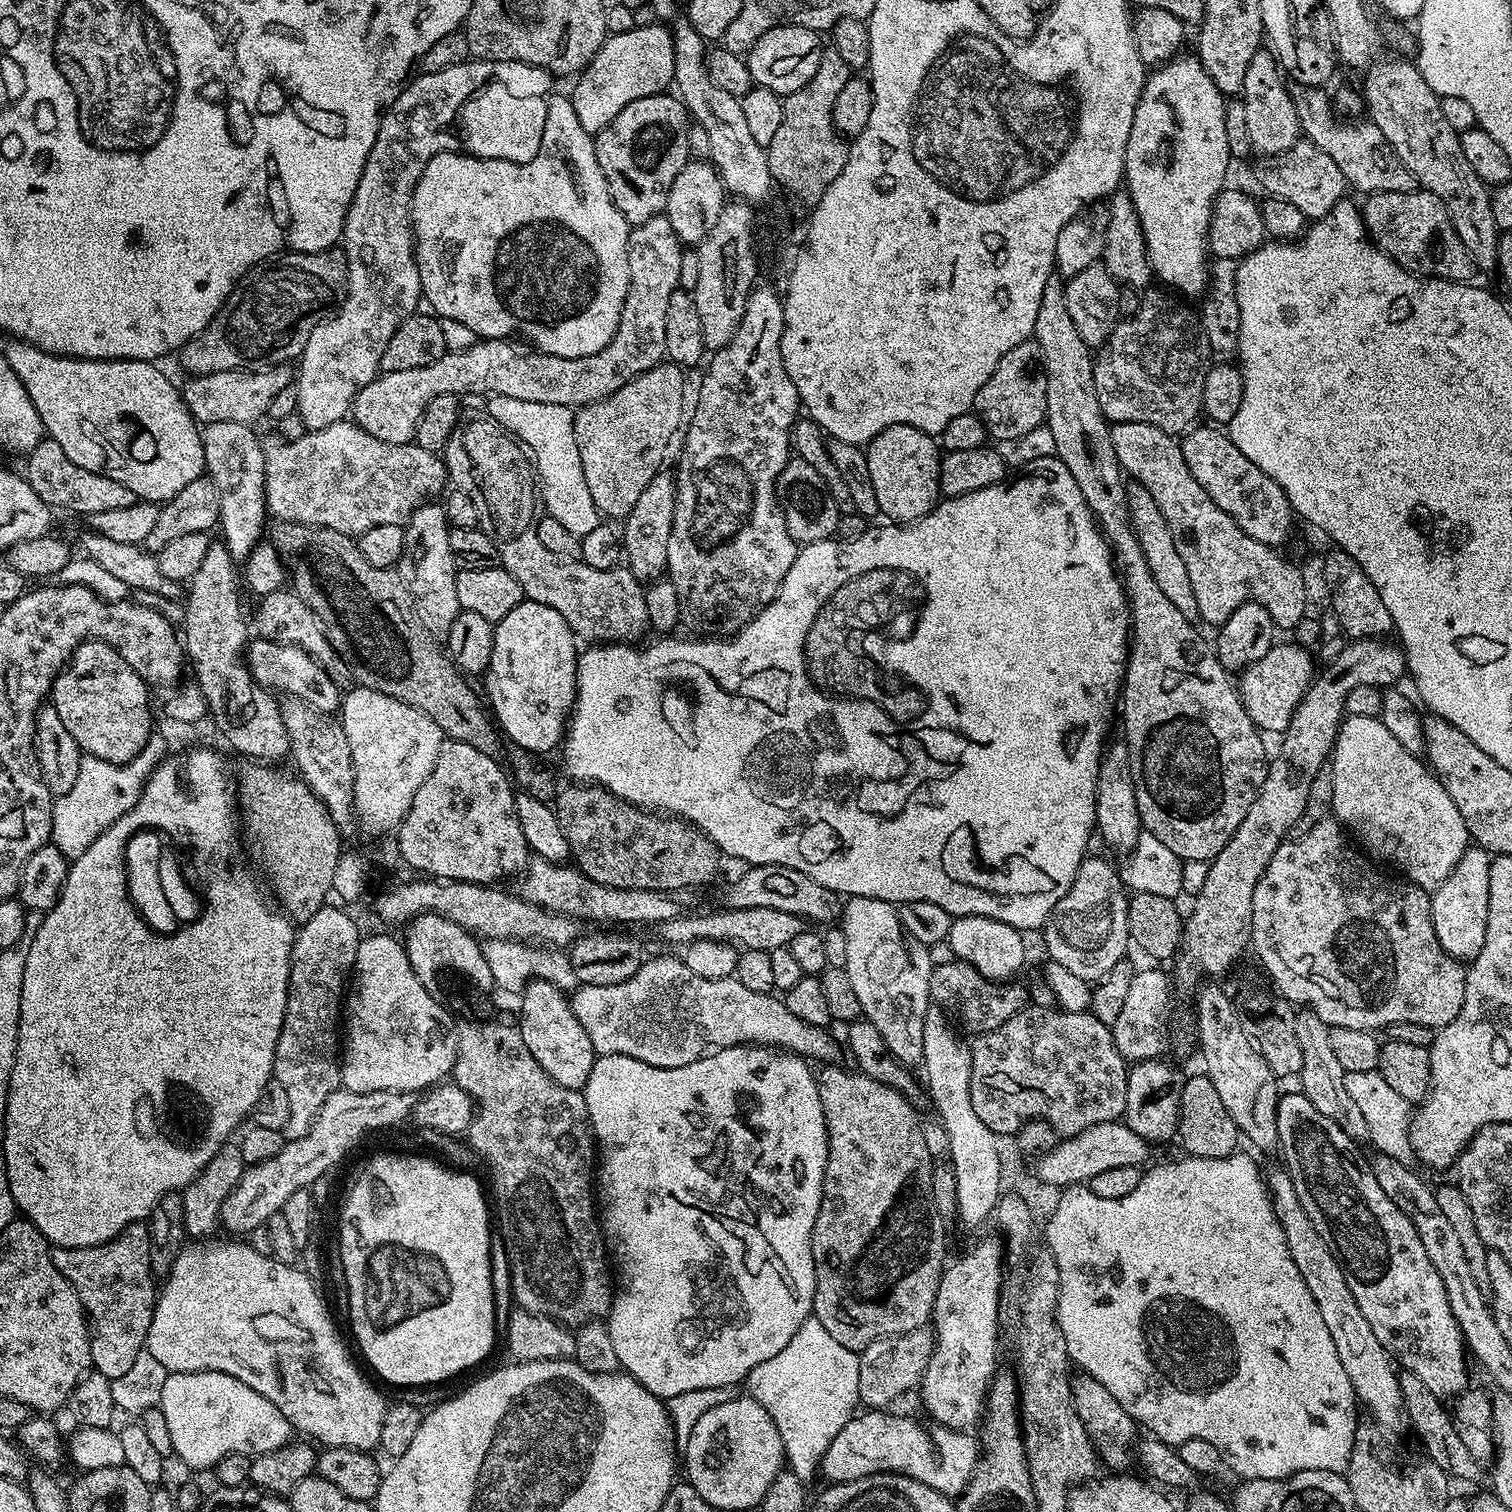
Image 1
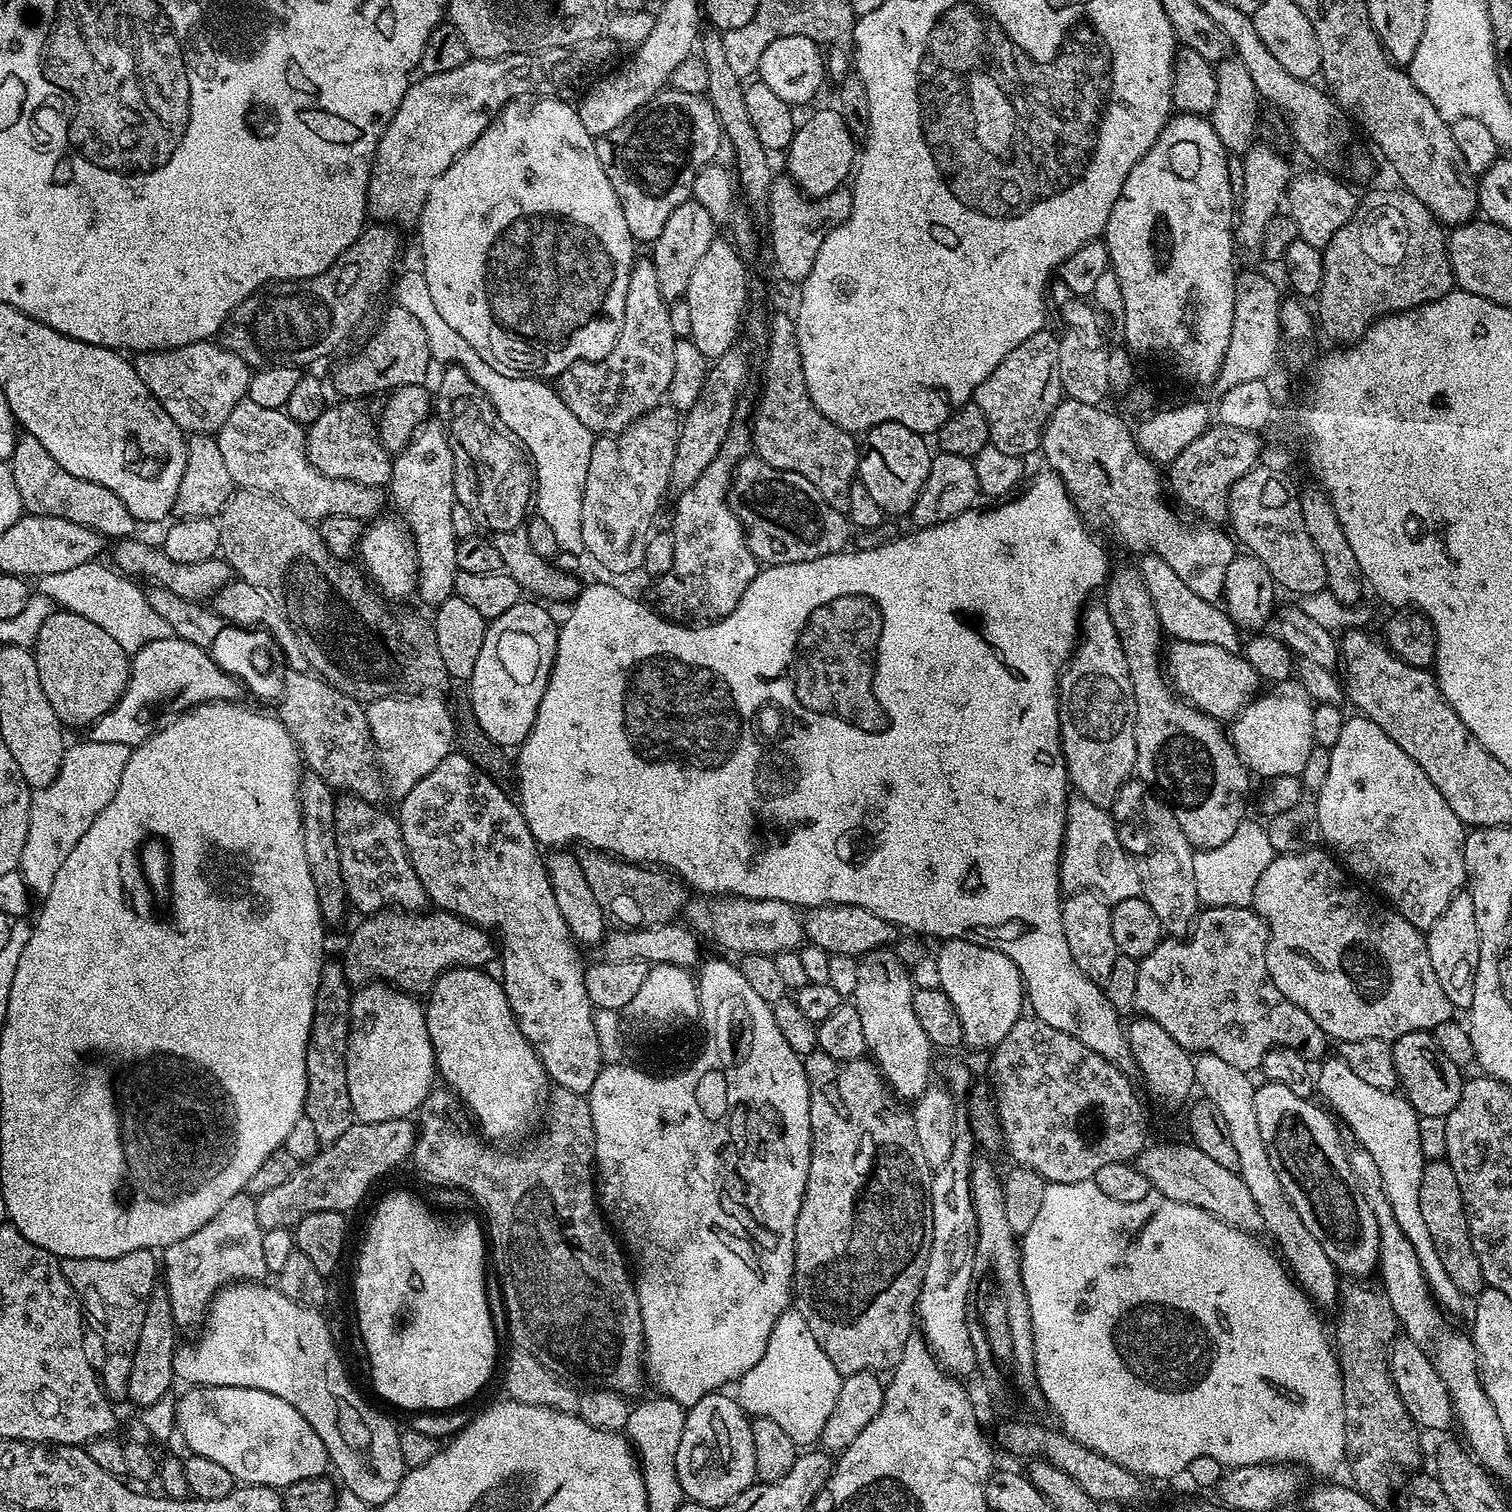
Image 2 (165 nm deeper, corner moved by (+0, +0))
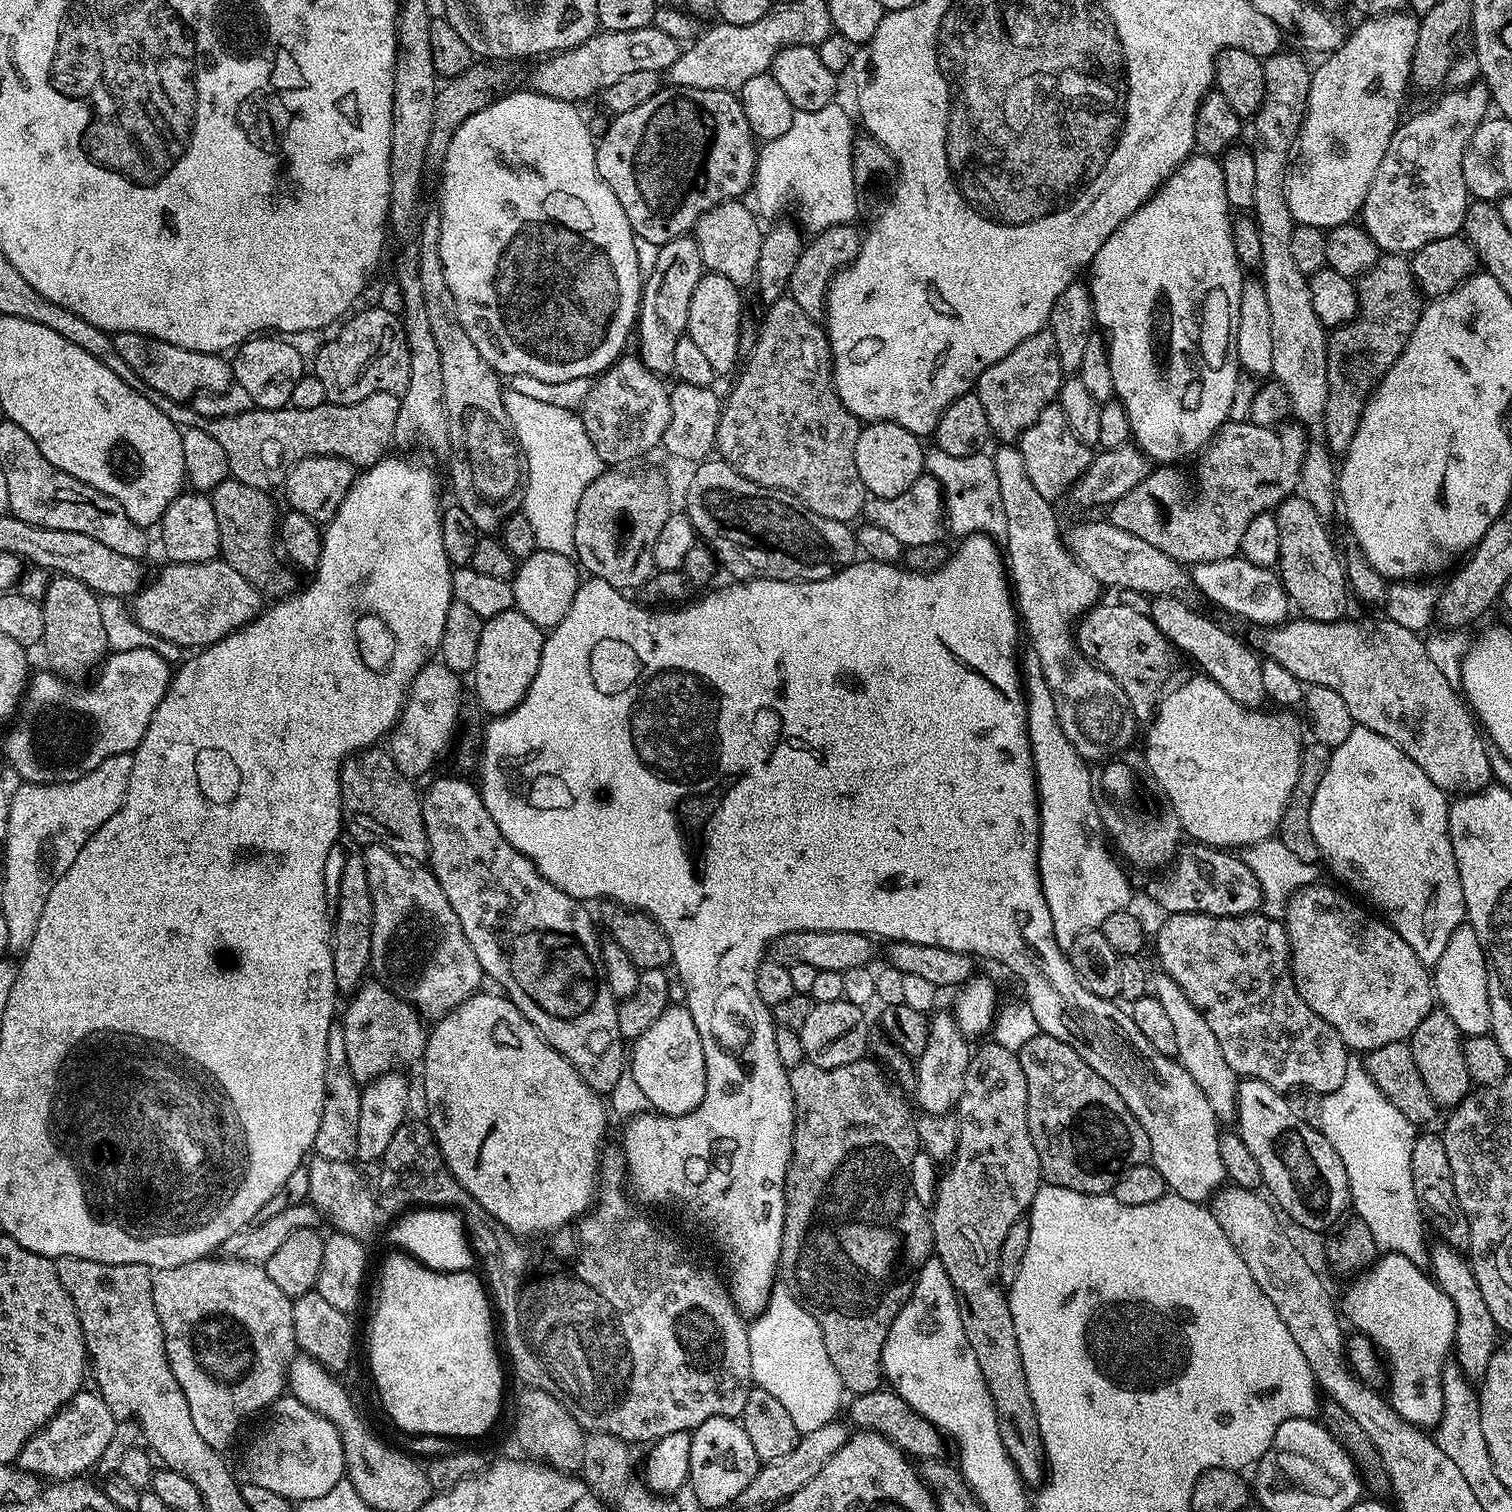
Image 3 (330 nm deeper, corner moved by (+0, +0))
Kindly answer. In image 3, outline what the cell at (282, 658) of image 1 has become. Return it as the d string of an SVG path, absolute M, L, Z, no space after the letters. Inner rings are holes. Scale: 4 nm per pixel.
M149 648L112 652L99 665L96 681L89 688L69 682L51 670L43 670L31 677L20 706L15 713L16 725L4 736L4 756L25 784L65 784L82 778L98 762L106 762L114 754L135 752L142 742L142 734L150 722L152 712L162 702L168 682L174 672L167 660Z

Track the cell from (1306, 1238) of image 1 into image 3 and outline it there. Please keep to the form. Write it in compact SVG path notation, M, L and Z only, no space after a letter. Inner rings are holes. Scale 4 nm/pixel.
M1163 970L1157 971L1150 980L1150 992L1162 1002L1162 1007L1166 1009L1166 1014L1174 1025L1174 1035L1178 1038L1178 1054L1175 1059L1180 1061L1181 1066L1198 1082L1198 1090L1206 1094L1206 1100L1210 1102L1210 1108L1214 1110L1217 1121L1228 1122L1236 1119L1236 1099L1238 1098L1238 1086L1240 1080L1236 1072L1230 1070L1230 1062L1226 1062L1226 1054L1222 1054L1222 1046L1218 1046L1218 1037L1214 1030L1206 1023L1206 1018L1182 994L1182 988L1165 974Z

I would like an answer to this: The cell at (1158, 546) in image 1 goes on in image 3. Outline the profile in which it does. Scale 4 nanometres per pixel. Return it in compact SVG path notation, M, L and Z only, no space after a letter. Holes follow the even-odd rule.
M1157 596L1151 601L1150 615L1152 621L1156 623L1161 634L1167 638L1169 645L1173 649L1181 648L1200 667L1197 669L1203 675L1209 676L1222 690L1226 690L1226 694L1230 694L1230 698L1234 698L1234 702L1238 702L1242 707L1249 710L1263 709L1265 707L1264 702L1266 703L1269 697L1263 685L1263 666L1257 649L1251 643L1249 643L1250 645L1243 644L1234 633L1227 632L1222 625L1215 624L1208 617L1202 616L1198 612L1191 612L1182 601L1183 599L1174 596Z

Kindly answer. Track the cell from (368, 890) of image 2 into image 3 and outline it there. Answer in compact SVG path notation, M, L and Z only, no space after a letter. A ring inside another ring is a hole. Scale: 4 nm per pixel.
M369 844L363 849L362 855L366 862L366 879L370 882L370 898L374 902L370 968L374 976L376 972L375 979L399 1000L412 1005L421 1017L439 1018L453 1012L463 1000L481 991L480 980L484 971L480 969L470 942L466 942L466 934L462 934L462 922L458 922L458 914L454 914L450 898L446 898L431 870L386 850L386 846Z

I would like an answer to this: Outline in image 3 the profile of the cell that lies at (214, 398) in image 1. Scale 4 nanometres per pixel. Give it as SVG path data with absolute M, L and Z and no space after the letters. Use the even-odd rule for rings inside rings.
M117 332L112 336L116 352L134 370L137 381L145 389L162 394L171 400L191 401L201 394L225 392L233 383L232 365L223 355L214 352L195 352L152 336L139 336L133 332Z

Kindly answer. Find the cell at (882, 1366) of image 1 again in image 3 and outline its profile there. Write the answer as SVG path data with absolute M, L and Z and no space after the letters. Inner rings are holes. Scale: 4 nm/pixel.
M840 1423L818 1426L818 1430L801 1435L800 1441L794 1446L794 1450L790 1450L790 1454L786 1454L786 1458L774 1458L774 1462L769 1464L761 1463L754 1482L750 1482L746 1490L742 1490L739 1503L748 1508L760 1508L763 1504L771 1506L802 1490L802 1486L806 1486L806 1482L810 1482L810 1478L814 1478L818 1470L822 1470L822 1466L826 1466L826 1462L830 1462L830 1458L834 1458L834 1454L838 1454L838 1450L842 1450L842 1446L848 1441L849 1425Z

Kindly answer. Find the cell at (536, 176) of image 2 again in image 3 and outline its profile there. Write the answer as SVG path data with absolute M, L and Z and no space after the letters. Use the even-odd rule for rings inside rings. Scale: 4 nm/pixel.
M509 91L493 99L482 110L470 114L458 126L450 138L450 150L446 150L444 167L440 180L440 237L438 254L442 258L442 270L446 270L446 286L454 294L454 306L462 330L470 334L470 342L478 346L478 354L490 362L490 366L501 377L511 378L516 375L530 375L546 383L567 382L570 379L595 378L605 372L620 359L625 351L624 343L628 335L633 335L636 317L640 314L640 293L642 291L642 272L640 276L640 256L636 253L638 237L633 232L626 218L626 210L614 198L614 190L598 174L596 165L596 145L589 125L580 117L575 103L567 100L555 100L541 92Z

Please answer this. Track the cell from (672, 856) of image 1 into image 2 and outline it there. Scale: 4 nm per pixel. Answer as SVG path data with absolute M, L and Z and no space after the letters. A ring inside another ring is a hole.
M585 847L579 853L582 871L598 900L605 917L617 920L624 928L652 928L655 924L673 923L683 913L690 892L683 880L675 874L652 866L630 864L626 860Z

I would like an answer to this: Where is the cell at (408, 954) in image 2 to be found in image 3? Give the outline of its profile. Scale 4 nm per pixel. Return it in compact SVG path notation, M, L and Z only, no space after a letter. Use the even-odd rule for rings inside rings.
M379 982L361 984L351 993L349 1000L352 1001L349 1002L348 1009L345 1012L343 1009L342 1012L346 1058L350 1062L350 1074L354 1074L354 1078L362 1086L393 1071L399 1060L408 1060L411 1056L423 1057L428 1032L425 1021L412 1005L399 1000Z

